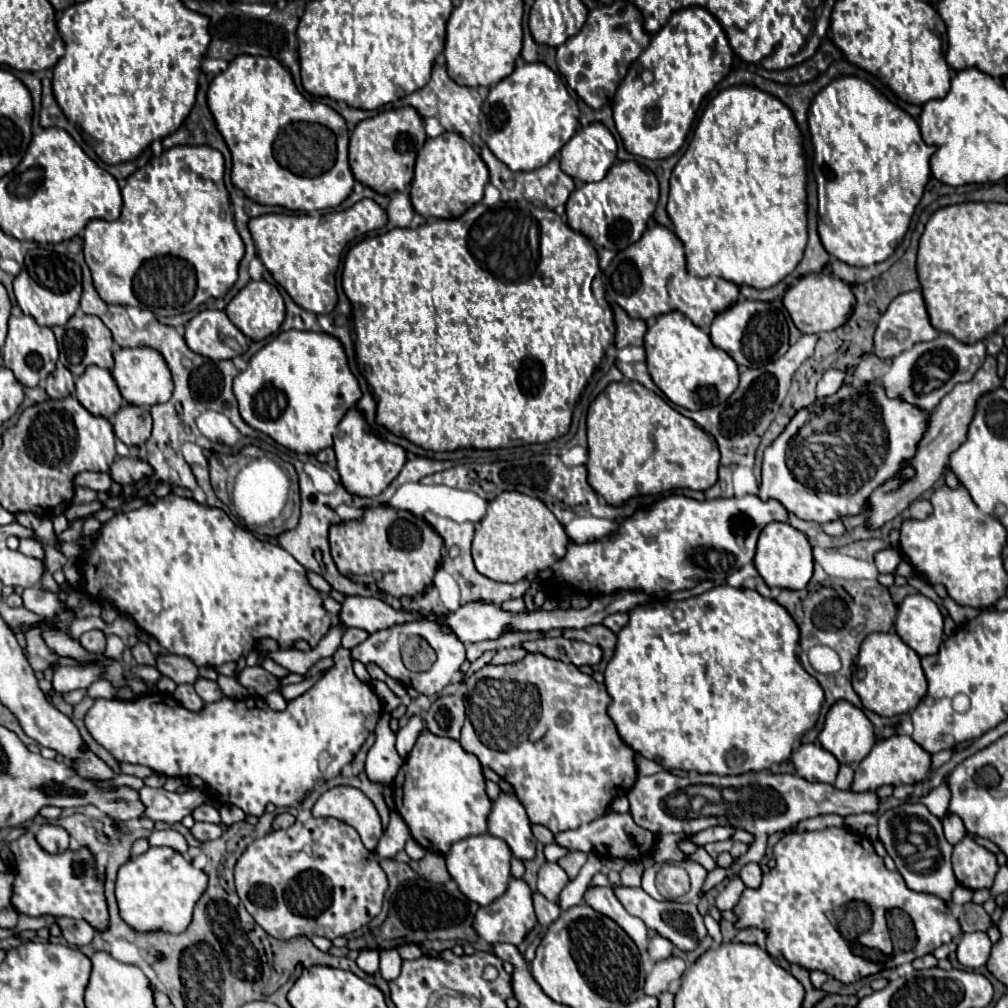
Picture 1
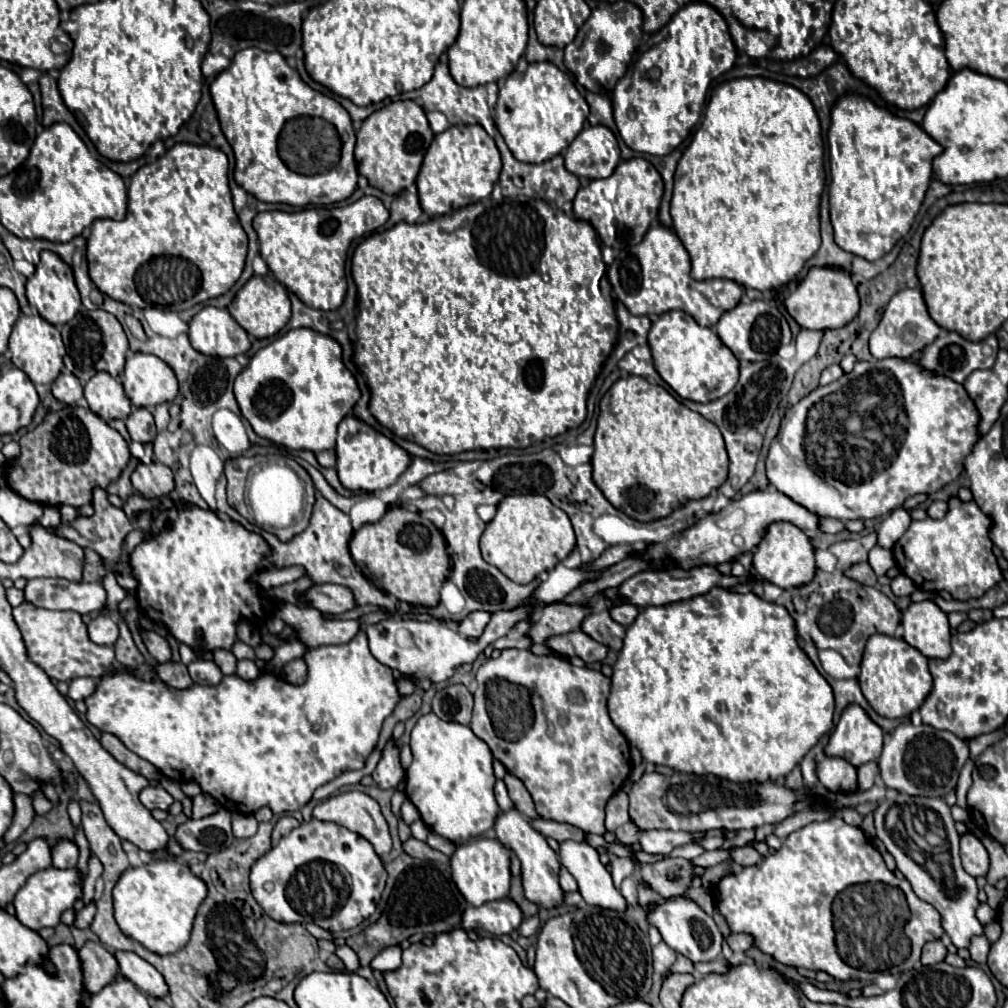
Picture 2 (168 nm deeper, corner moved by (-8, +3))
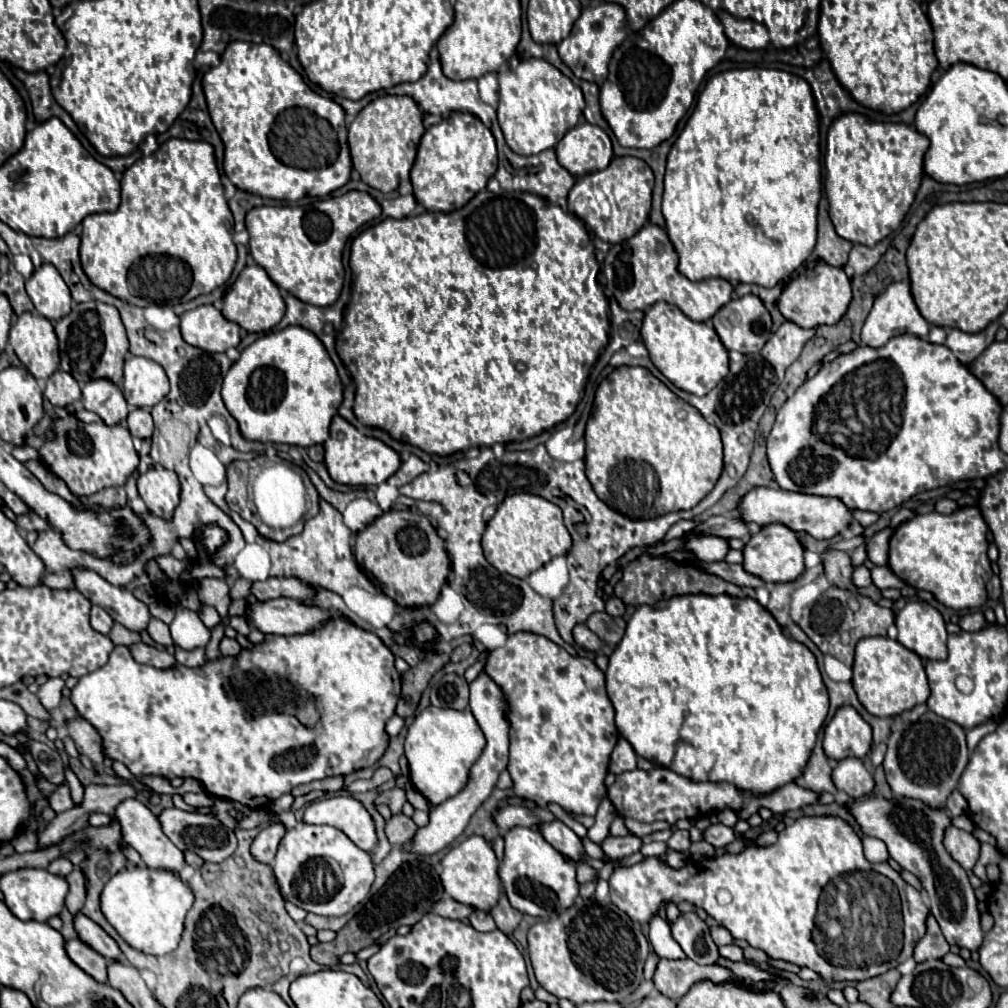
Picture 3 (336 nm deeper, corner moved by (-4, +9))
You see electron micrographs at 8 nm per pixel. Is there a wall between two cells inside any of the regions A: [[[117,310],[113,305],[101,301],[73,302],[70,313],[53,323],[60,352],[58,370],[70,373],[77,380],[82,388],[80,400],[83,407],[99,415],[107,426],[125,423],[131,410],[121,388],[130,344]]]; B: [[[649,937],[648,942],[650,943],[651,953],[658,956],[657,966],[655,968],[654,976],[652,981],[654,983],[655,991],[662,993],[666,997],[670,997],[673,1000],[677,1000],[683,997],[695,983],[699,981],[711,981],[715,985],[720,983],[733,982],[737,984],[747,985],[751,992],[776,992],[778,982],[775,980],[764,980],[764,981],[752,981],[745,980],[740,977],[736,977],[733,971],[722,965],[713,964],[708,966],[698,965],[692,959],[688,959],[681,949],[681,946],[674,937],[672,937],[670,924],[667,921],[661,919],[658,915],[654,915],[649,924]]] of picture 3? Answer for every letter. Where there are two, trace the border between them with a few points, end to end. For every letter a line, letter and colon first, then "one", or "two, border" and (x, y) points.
A: two, border (120, 386), (107, 378), (94, 378), (81, 387)
B: two, border (658, 958), (672, 958), (685, 958)

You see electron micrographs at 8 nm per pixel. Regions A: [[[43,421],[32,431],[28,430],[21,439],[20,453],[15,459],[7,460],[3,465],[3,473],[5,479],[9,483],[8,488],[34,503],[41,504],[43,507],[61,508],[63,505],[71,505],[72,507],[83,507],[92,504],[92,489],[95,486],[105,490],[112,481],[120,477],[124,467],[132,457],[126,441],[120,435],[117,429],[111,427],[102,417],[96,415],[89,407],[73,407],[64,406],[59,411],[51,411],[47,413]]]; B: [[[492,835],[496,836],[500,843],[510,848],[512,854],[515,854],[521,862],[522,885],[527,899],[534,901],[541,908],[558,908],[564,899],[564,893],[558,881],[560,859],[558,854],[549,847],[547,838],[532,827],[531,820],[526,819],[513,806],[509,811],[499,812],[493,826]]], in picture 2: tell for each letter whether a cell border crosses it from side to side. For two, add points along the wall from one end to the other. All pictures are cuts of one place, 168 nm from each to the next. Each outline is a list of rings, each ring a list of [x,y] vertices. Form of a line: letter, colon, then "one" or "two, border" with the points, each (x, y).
A: one
B: one

